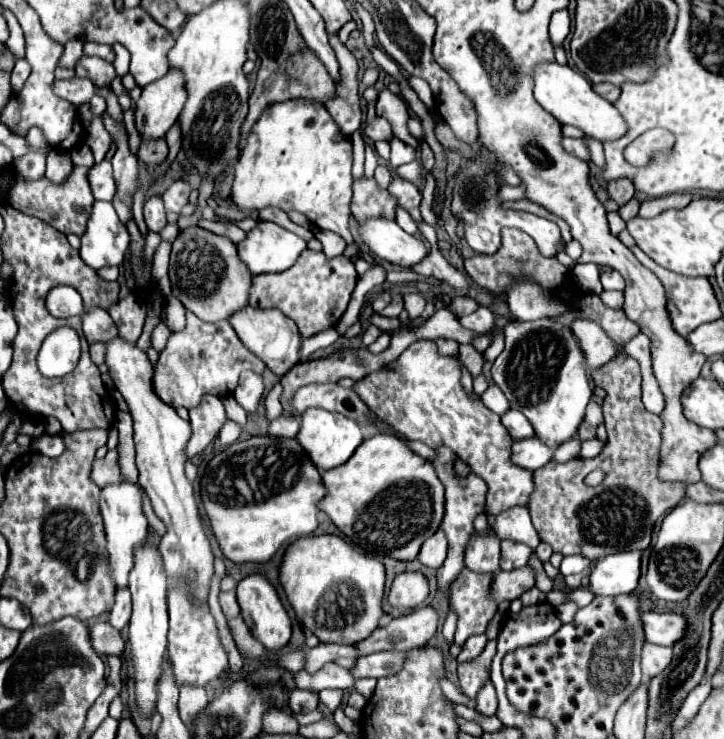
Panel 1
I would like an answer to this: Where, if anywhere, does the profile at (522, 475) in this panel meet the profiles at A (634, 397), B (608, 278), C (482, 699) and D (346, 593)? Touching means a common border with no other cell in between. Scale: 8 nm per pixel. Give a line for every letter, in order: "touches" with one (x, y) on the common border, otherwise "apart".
A: touches (533, 488)
B: apart
C: apart
D: apart

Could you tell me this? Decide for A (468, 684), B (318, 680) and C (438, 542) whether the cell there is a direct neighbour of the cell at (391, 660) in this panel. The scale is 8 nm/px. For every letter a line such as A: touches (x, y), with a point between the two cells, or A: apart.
A: apart
B: touches (350, 675)
C: apart

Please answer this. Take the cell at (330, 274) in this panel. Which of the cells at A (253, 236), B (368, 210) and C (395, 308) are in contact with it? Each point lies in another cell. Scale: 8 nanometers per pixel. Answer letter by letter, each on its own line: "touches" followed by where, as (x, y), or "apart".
A: touches (283, 270)
B: apart
C: apart

